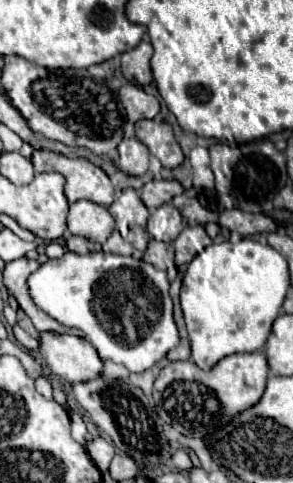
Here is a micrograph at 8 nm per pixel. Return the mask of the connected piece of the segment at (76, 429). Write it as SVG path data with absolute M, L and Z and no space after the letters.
M73 412L70 414L70 420L72 437L78 443L86 447L87 441L85 439L85 436L87 434L87 428L82 417L78 413Z

